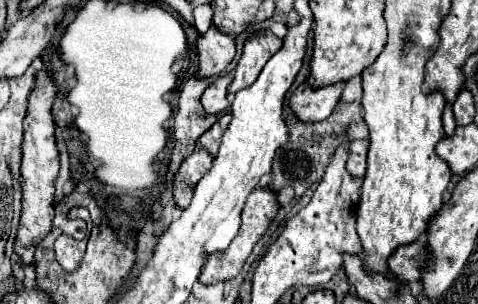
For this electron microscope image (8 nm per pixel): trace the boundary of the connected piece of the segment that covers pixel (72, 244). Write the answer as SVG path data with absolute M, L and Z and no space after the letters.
M66 233L58 235L56 241L54 241L54 251L56 251L56 261L66 271L74 271L78 269L82 257L84 257L84 251L86 251L88 238L78 241Z

